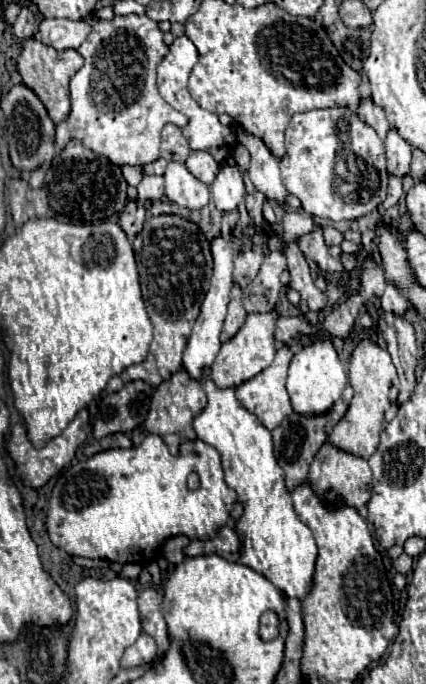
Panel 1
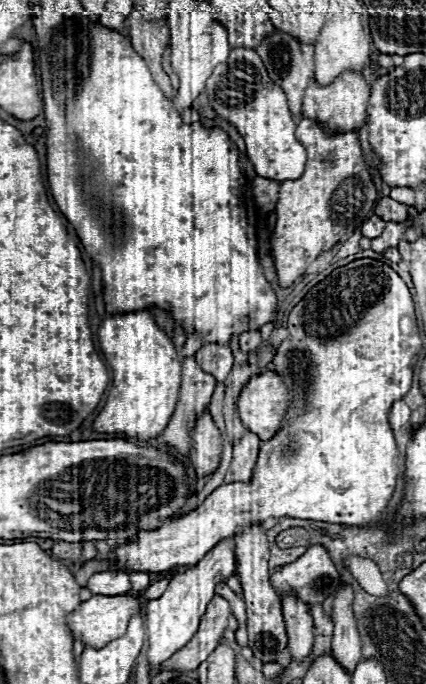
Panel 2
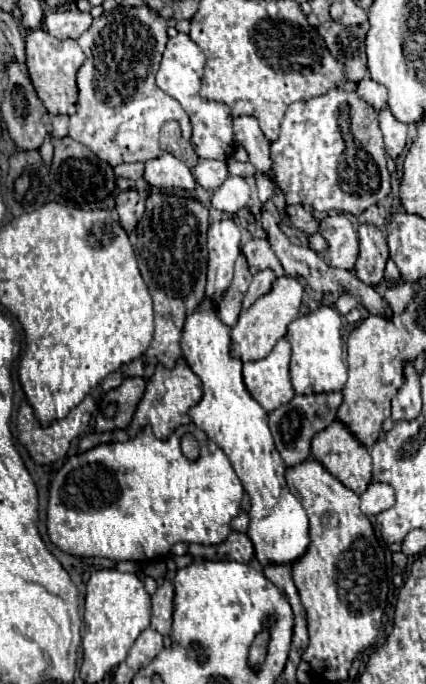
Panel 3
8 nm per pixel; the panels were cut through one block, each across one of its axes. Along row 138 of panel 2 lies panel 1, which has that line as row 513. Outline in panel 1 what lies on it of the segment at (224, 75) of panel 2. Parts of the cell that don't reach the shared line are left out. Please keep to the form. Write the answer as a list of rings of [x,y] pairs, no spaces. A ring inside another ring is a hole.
[[[210,368],[202,370],[200,384],[208,396],[208,404],[194,416],[192,428],[200,440],[220,452],[226,484],[238,492],[238,500],[244,506],[244,516],[236,524],[236,532],[242,540],[238,562],[264,574],[286,596],[302,600],[312,586],[318,550],[312,530],[294,512],[290,492],[284,486],[282,468],[274,458],[272,434],[238,402],[234,388],[218,388],[212,382]]]

